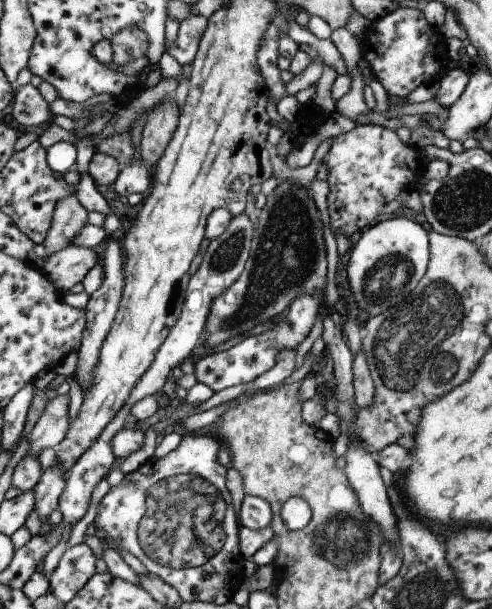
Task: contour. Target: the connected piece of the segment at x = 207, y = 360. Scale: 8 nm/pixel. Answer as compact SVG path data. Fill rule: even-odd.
M304 294L302 298L294 300L294 304L285 314L283 325L277 325L269 331L247 336L238 343L230 345L226 350L218 351L218 354L204 355L195 364L196 380L210 386L214 392L256 380L260 374L264 374L276 366L276 356L280 350L288 349L296 352L300 343L308 338L310 330L314 328L318 302L320 302L318 296Z

